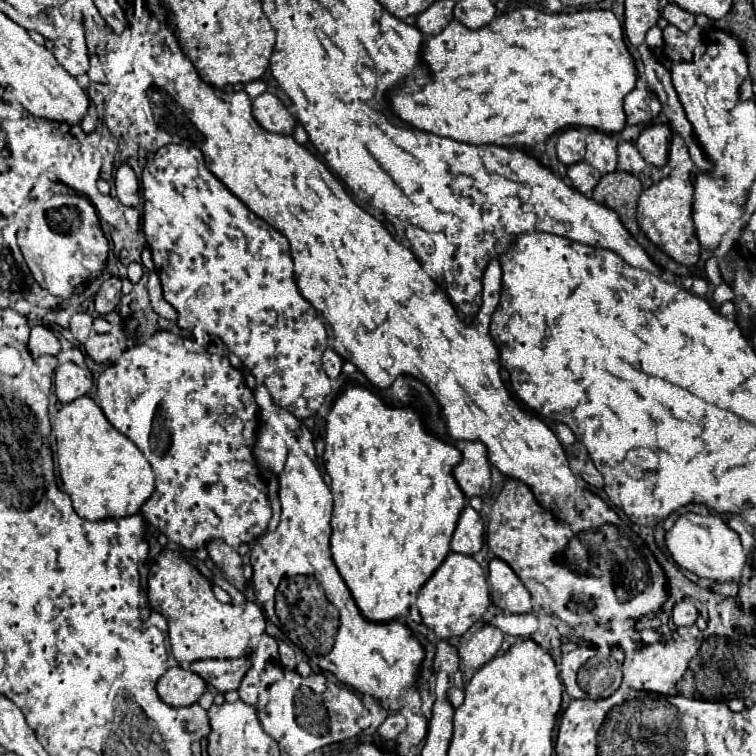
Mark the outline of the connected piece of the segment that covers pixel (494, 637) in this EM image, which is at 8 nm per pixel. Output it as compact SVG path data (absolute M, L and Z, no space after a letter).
M484 625L462 649L462 665L466 667L482 667L490 659L496 657L502 645L502 631L498 627Z

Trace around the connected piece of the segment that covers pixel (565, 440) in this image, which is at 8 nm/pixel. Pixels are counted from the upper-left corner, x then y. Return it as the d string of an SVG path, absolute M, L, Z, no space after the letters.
M564 423L556 424L555 433L558 440L564 447L572 445L576 441L574 433L572 433Z

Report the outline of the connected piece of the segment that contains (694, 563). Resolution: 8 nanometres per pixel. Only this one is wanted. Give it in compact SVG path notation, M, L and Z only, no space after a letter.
M698 513L678 515L672 527L666 531L664 543L672 559L682 569L688 569L694 575L700 575L712 581L738 579L746 565L746 555L742 545L738 543L738 535L718 515L698 515Z

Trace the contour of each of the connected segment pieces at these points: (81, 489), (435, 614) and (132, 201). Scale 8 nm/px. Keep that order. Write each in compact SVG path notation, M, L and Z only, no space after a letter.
M80 397L58 413L54 421L54 431L58 435L58 449L56 449L56 461L58 471L64 483L64 491L70 495L74 511L88 521L106 521L112 517L128 517L140 513L142 503L152 495L154 491L154 471L142 451L128 439L126 435L118 433L102 415L100 407L90 397Z
M454 551L444 559L438 571L426 581L416 601L424 623L442 639L466 633L472 623L484 617L488 603L490 603L490 587L482 567L474 561L474 557Z
M126 161L120 163L120 167L116 169L114 189L116 189L116 195L118 195L122 205L136 205L138 199L140 199L140 195L138 195L138 179L136 179L132 167Z

